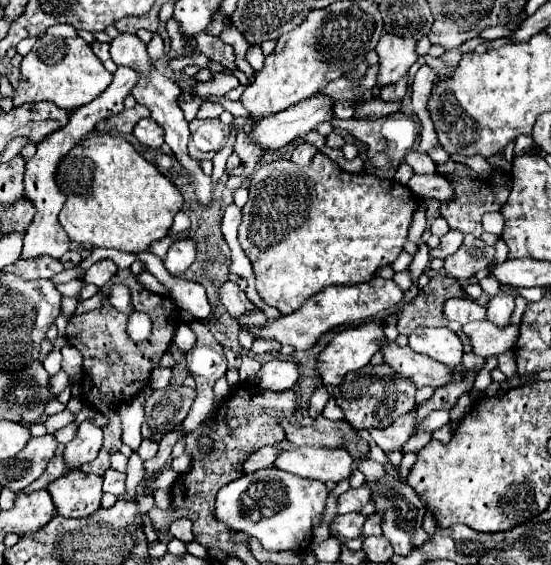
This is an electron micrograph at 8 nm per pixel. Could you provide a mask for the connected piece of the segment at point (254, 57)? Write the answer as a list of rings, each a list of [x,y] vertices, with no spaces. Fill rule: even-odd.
[[[251,47],[251,49],[245,53],[245,59],[247,59],[247,63],[249,63],[255,71],[259,71],[259,69],[263,67],[263,61],[265,61],[265,57],[263,57],[263,53],[261,53],[261,47]]]

